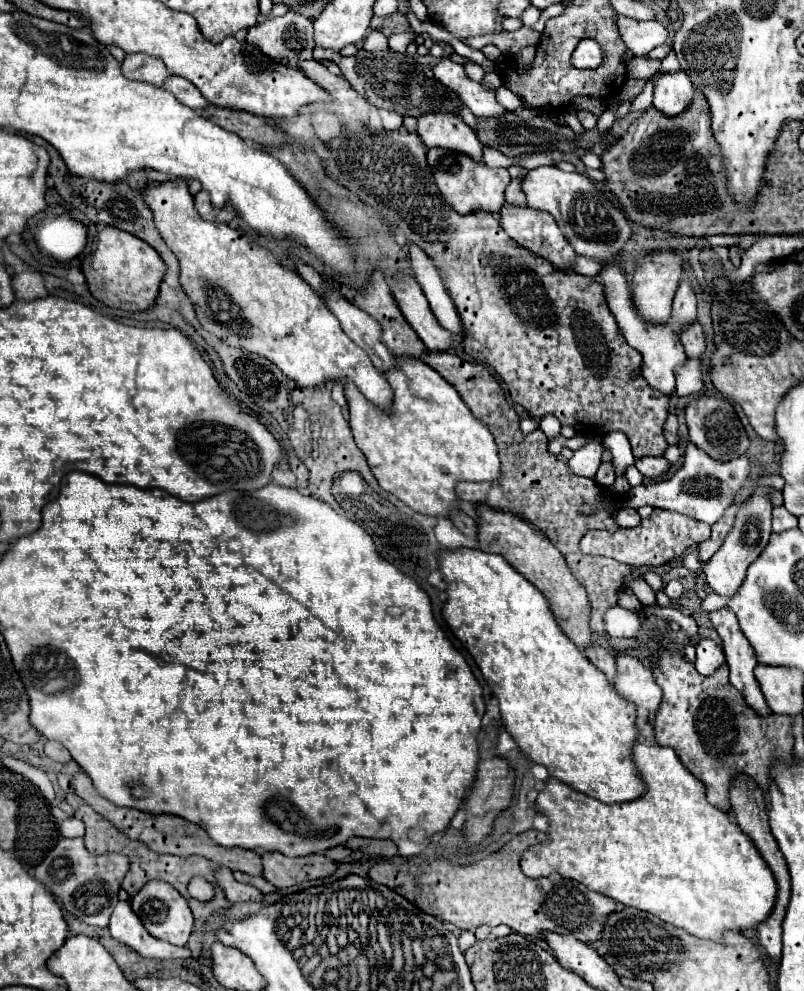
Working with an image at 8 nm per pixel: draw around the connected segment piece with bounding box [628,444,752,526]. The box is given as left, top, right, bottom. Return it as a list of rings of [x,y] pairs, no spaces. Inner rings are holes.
[[[688,444],[688,450],[684,454],[682,468],[674,474],[674,478],[668,478],[664,482],[652,484],[652,486],[638,486],[632,488],[628,506],[640,508],[644,504],[650,504],[654,508],[666,508],[674,512],[682,512],[686,516],[692,516],[700,522],[706,522],[714,526],[730,508],[736,490],[740,490],[746,484],[746,478],[750,476],[752,462],[748,456],[738,456],[732,462],[716,462],[706,452],[696,448],[694,444]]]

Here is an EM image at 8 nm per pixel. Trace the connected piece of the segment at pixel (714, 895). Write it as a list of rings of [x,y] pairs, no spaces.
[[[636,742],[636,746],[632,748],[632,760],[634,760],[634,766],[646,786],[644,794],[636,800],[630,800],[630,802],[622,802],[622,804],[604,804],[596,798],[590,798],[566,784],[560,784],[560,780],[546,780],[546,786],[544,790],[538,792],[538,798],[536,798],[536,810],[538,814],[546,816],[548,818],[548,840],[542,842],[542,852],[536,852],[536,848],[528,848],[522,858],[520,858],[520,868],[526,876],[530,878],[542,878],[542,876],[550,876],[552,872],[558,872],[560,876],[564,878],[572,878],[580,884],[584,884],[586,888],[590,890],[596,890],[608,898],[612,898],[614,902],[618,904],[624,904],[624,906],[632,906],[632,908],[638,908],[638,910],[644,910],[644,912],[650,912],[654,916],[658,916],[662,922],[666,924],[672,924],[676,928],[682,928],[686,930],[688,934],[696,936],[696,938],[704,938],[704,940],[722,940],[722,932],[724,930],[752,930],[760,920],[764,920],[764,916],[768,912],[772,912],[772,900],[776,898],[776,882],[774,882],[774,876],[770,872],[768,866],[764,866],[764,860],[760,860],[760,854],[756,852],[754,844],[748,840],[748,836],[742,836],[740,834],[740,828],[734,824],[734,820],[718,810],[716,806],[712,806],[708,800],[706,800],[706,788],[704,784],[686,770],[686,766],[680,762],[680,758],[676,756],[676,752],[672,748],[662,748],[662,746],[650,746],[650,744],[644,744],[644,742]]]

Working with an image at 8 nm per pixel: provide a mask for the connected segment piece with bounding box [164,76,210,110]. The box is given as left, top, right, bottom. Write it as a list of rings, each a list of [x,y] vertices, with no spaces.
[[[170,76],[168,84],[164,84],[164,88],[170,90],[182,104],[186,104],[186,106],[190,106],[194,110],[204,110],[204,108],[210,106],[208,100],[200,94],[200,90],[192,82],[188,82],[188,80],[180,78],[180,76]]]

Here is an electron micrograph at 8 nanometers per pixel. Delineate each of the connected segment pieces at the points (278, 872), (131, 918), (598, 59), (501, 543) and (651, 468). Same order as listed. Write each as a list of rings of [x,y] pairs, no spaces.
[[[262,852],[262,876],[276,888],[286,888],[304,880],[324,878],[336,870],[336,862],[324,854],[312,854],[304,858],[288,858],[280,852]]]
[[[128,902],[116,904],[108,928],[110,928],[110,936],[116,942],[132,948],[134,952],[138,952],[144,958],[164,960],[164,958],[188,958],[188,956],[192,956],[186,946],[178,948],[178,946],[160,942],[158,938],[150,936],[148,930],[140,924],[138,916],[132,912]]]
[[[584,38],[572,54],[572,64],[576,68],[598,68],[602,62],[604,62],[604,52],[600,44],[592,38]]]
[[[478,504],[480,512],[480,532],[478,532],[478,542],[480,550],[484,552],[494,552],[504,556],[528,582],[532,582],[550,602],[550,608],[554,612],[556,622],[564,630],[564,634],[580,648],[586,650],[592,646],[592,630],[590,630],[590,602],[588,594],[578,584],[578,580],[572,576],[572,572],[566,568],[564,556],[554,548],[554,544],[546,538],[544,532],[528,524],[526,520],[520,520],[520,516],[512,514],[502,514],[496,512],[488,506]]]
[[[640,458],[640,460],[636,460],[636,464],[634,464],[638,470],[640,470],[640,474],[644,476],[644,478],[660,478],[662,474],[666,474],[668,472],[668,468],[670,468],[670,462],[666,460],[666,458]]]

